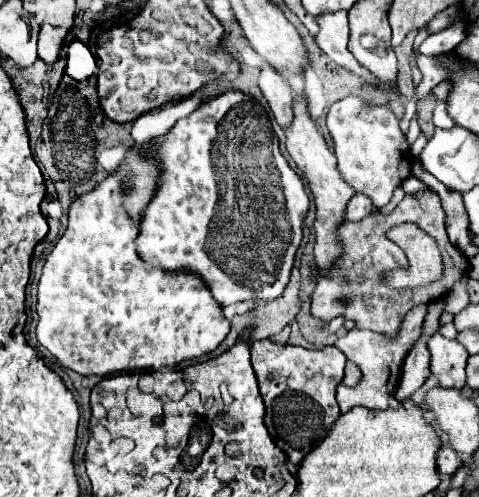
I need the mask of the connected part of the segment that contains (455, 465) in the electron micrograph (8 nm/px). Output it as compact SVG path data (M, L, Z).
M443 447L443 449L437 453L437 469L439 469L439 473L451 475L451 473L455 473L461 465L463 465L463 461L459 459L459 455L457 455L451 447Z

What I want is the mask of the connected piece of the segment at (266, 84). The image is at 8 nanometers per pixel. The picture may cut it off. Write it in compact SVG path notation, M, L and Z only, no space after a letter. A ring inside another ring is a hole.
M267 63L261 65L261 77L259 77L259 87L263 93L263 99L269 105L271 115L275 117L275 121L285 129L289 127L289 123L293 121L293 91L291 87L281 79L281 75L277 71L271 71L271 67Z

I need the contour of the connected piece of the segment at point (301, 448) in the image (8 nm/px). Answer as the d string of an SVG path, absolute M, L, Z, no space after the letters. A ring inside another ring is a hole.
M271 339L253 341L251 345L251 367L257 375L257 383L267 409L265 425L277 443L285 451L291 463L299 463L337 421L339 407L335 399L337 385L343 381L347 357L337 347L303 349L293 345L279 345Z

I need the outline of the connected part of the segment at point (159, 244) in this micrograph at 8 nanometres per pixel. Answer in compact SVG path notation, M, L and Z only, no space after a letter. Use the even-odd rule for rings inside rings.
M225 89L217 97L211 97L209 101L205 101L195 113L191 113L189 117L175 123L175 127L165 137L155 139L155 153L157 153L157 159L163 163L165 173L161 175L161 185L157 189L157 195L147 205L145 215L141 219L141 233L137 237L139 255L155 269L163 269L163 271L175 271L175 269L197 271L207 281L211 293L215 295L215 299L221 305L233 305L233 303L237 302L258 300L271 302L278 298L289 281L293 259L295 259L295 253L297 253L299 243L301 243L303 219L307 215L309 195L307 195L307 187L305 187L303 177L281 155L279 139L277 139L277 135L275 135L275 131L271 127L271 121L269 121L269 115L265 113L265 109L255 99L251 99L247 93L243 93L239 89Z

